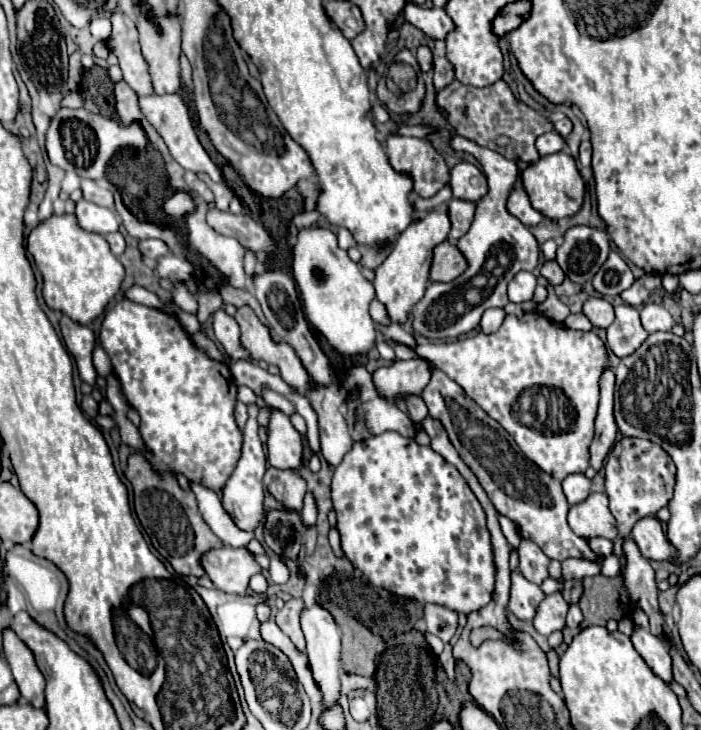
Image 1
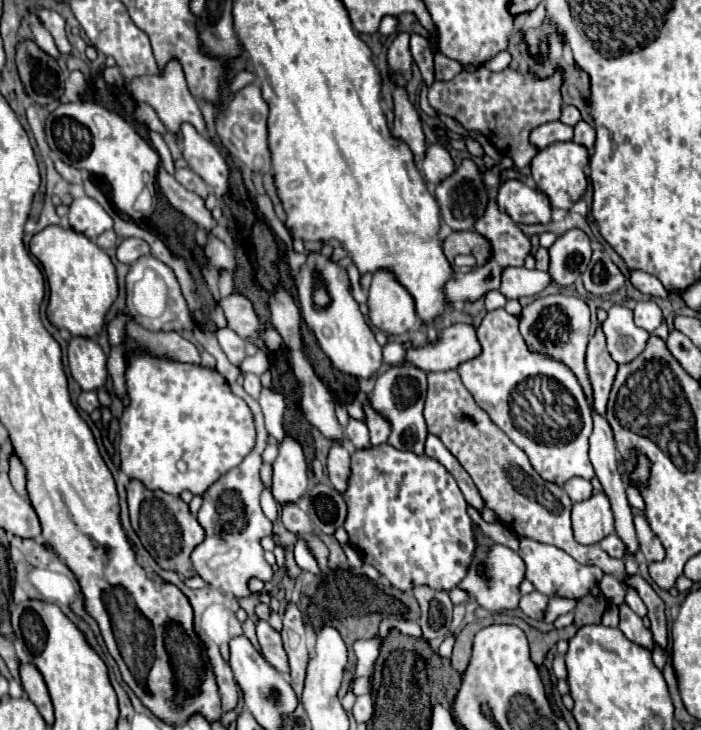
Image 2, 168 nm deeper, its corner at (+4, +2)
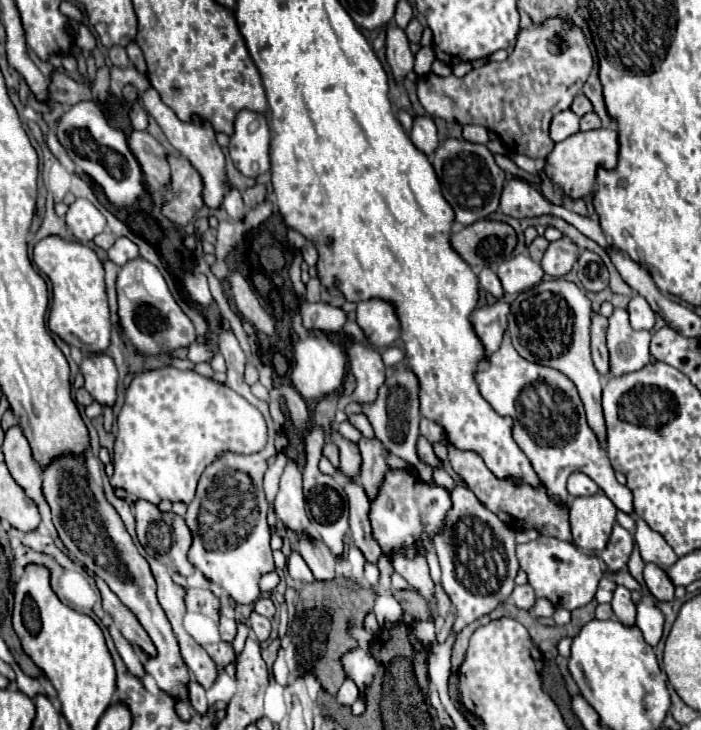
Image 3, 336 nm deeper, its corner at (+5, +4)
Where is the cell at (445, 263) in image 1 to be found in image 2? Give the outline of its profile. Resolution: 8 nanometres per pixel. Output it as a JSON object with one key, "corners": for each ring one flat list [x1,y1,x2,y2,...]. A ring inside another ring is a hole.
{"corners":[[474,230,452,232,452,234,444,240,442,248,444,248,444,254,446,254,446,258,448,258,450,264,454,264,454,258,456,258,458,254,470,254,470,256,474,256,474,258,476,258,476,266,474,266,474,268,484,266,484,262,488,262,488,258,492,256,492,246,490,246,490,242,488,242,484,236,476,234]]}

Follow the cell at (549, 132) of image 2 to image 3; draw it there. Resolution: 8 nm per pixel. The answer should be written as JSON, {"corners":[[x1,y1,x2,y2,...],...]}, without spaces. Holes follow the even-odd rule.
{"corners":[[571,110,559,112,553,116,551,126,549,126,549,136,553,142,561,142,575,132,579,132,579,118]]}

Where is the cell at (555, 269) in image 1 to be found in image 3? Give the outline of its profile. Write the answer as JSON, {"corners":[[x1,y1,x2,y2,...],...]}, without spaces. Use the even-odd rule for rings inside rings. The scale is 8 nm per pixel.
{"corners":[[537,236,537,238,531,242,531,246,529,246,529,254,531,254,531,258,533,258,535,262,541,262,541,258,543,258,547,246,549,246,549,242,547,242,545,238]]}

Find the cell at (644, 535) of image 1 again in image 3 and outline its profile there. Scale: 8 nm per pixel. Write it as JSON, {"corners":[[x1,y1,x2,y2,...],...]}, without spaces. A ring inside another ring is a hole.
{"corners":[[637,518,637,532,635,532,635,542,641,550,641,558,645,562,653,562,659,564,661,568,669,568,671,564,675,564,677,556,671,550,671,546,665,542,665,538,657,532,653,532,645,520]]}

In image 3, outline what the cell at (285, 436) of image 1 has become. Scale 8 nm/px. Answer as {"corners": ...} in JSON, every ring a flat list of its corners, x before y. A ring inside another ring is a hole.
{"corners":[[289,460,279,482,279,492,275,498,275,514,283,524,295,532,307,530,309,520,305,514,305,500,301,490,301,470,297,462]]}

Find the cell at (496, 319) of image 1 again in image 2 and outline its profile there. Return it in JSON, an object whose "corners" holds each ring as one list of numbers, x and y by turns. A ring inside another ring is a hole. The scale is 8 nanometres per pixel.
{"corners":[[490,290,486,294,486,310,496,310,496,308,502,308,506,304,506,298,504,294,500,294,500,290]]}

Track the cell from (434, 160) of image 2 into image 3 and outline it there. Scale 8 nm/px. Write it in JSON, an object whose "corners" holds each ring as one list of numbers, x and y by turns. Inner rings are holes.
{"corners":[[417,116,411,130,411,142,417,146,423,154,433,154,439,148,439,136,433,120,429,116]]}

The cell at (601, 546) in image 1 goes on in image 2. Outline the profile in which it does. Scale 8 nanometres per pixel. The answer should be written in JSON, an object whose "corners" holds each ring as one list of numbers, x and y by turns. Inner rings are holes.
{"corners":[[614,532,614,534,610,534,610,536,606,536,602,542,600,542,600,548,602,550,606,550,610,556,614,556,614,558,624,558,624,554,626,554,626,546,624,546,624,542,620,542,620,536]]}

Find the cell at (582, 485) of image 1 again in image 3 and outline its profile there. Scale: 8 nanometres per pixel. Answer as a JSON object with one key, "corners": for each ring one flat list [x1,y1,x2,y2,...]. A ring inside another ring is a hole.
{"corners":[[575,472,567,480,567,492,573,498,577,498,577,496,593,496,593,494,599,492,599,486,587,474]]}

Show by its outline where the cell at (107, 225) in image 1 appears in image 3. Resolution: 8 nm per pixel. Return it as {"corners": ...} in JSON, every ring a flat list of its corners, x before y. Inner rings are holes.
{"corners":[[77,198,67,210,67,228,79,242,91,242,97,234,105,230,105,216,87,200]]}

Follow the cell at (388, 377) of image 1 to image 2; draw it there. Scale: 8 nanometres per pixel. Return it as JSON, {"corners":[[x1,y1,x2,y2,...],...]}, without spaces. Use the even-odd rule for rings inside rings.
{"corners":[[452,324,430,340,422,348,412,348,406,360,414,362,418,368,436,370,456,370,460,362,468,362,480,356,480,342,476,338,476,328,472,324]]}

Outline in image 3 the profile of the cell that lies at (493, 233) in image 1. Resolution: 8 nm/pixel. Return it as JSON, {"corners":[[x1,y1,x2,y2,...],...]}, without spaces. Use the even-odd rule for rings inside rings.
{"corners":[[514,154,511,158,519,168,531,174,536,174,542,171,545,166,545,158,539,158,536,160,521,154]]}

